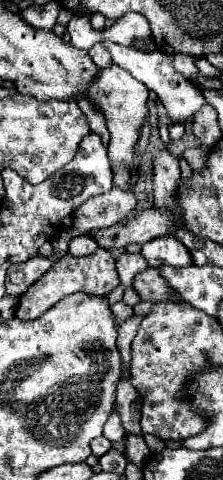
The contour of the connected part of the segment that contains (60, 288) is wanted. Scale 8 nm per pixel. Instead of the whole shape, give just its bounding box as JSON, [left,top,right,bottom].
[17,249,119,321]

